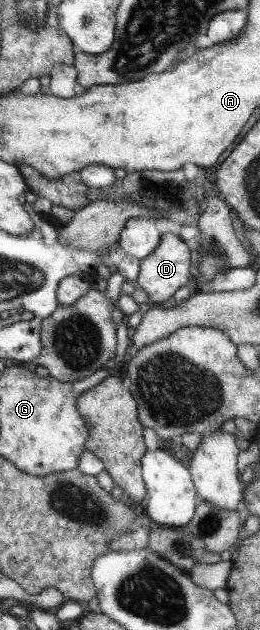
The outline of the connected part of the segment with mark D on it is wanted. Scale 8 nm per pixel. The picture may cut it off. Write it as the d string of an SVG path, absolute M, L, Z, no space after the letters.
M164 232L152 253L139 261L139 273L134 281L136 287L146 292L149 302L168 300L180 286L188 282L190 250L178 235Z

